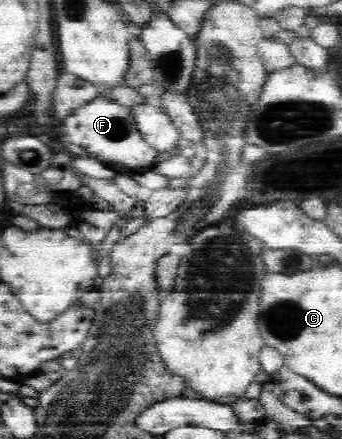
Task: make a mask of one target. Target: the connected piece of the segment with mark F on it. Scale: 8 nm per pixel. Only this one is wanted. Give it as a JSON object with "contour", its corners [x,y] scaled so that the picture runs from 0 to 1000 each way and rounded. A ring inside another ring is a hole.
{"contour":[[[278,223],[225,244],[178,282],[193,328],[234,333],[272,355],[289,355],[295,369],[322,374],[345,394],[383,396],[444,383],[465,349],[424,321],[418,303],[401,296],[383,246],[313,223]]]}

